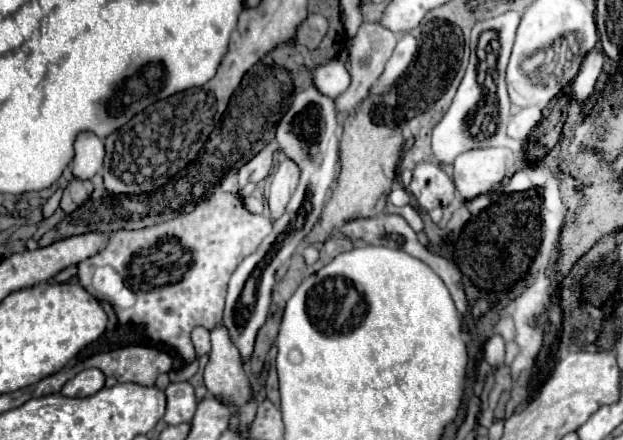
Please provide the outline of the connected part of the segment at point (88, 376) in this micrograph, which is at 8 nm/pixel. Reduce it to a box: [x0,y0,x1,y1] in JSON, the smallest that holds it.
[61,368,105,396]

